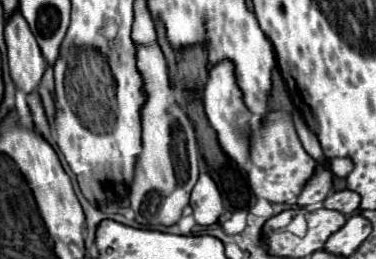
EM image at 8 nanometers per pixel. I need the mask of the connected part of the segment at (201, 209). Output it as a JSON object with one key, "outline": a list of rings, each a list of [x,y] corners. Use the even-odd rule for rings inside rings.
{"outline":[[[201,171],[199,181],[191,191],[189,205],[193,207],[195,221],[203,227],[215,225],[219,215],[223,213],[223,201],[219,191],[217,191],[217,185],[213,183],[213,179],[205,171]]]}

